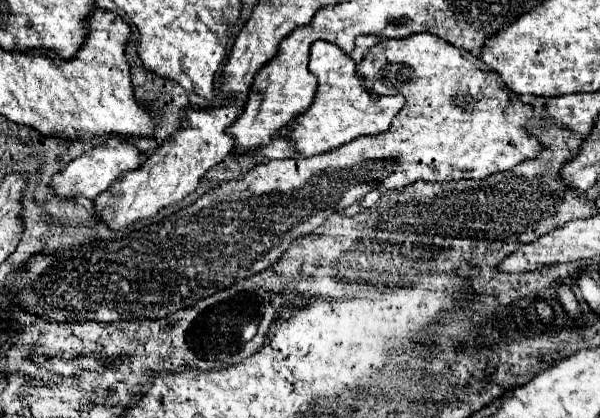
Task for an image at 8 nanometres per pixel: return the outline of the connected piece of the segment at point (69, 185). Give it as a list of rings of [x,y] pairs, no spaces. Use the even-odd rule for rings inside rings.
[[[113,138],[113,140],[107,140],[107,142],[99,144],[99,146],[95,146],[93,150],[89,150],[83,156],[75,158],[73,162],[69,162],[63,172],[57,172],[51,178],[49,186],[51,186],[53,194],[59,196],[59,198],[85,196],[85,198],[93,200],[95,196],[105,192],[123,172],[129,172],[129,170],[137,168],[141,164],[141,160],[143,160],[141,152],[131,142],[121,140],[121,138]]]

